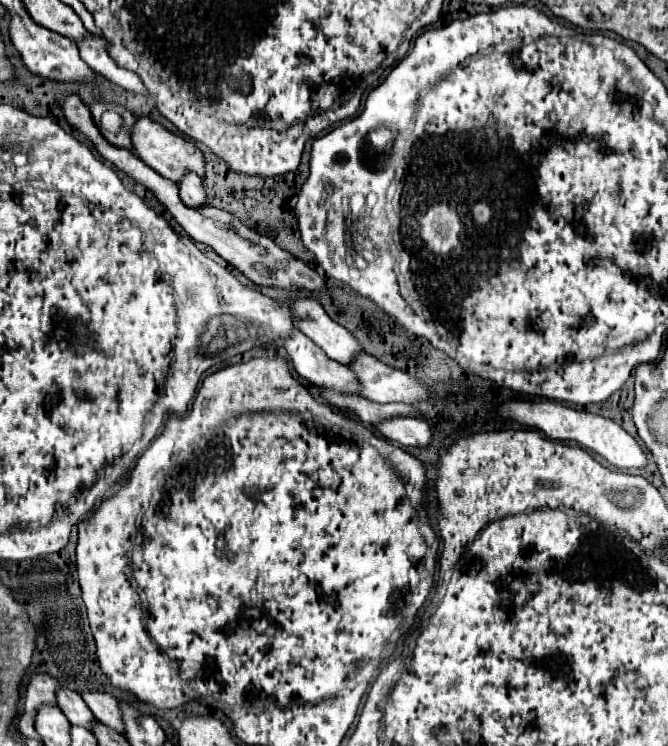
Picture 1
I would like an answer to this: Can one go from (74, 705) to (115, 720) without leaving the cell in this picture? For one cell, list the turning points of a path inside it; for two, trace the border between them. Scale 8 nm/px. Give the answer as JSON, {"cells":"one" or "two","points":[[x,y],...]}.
{"cells":"two","points":[[80,693],[88,708],[94,713],[97,721]]}

